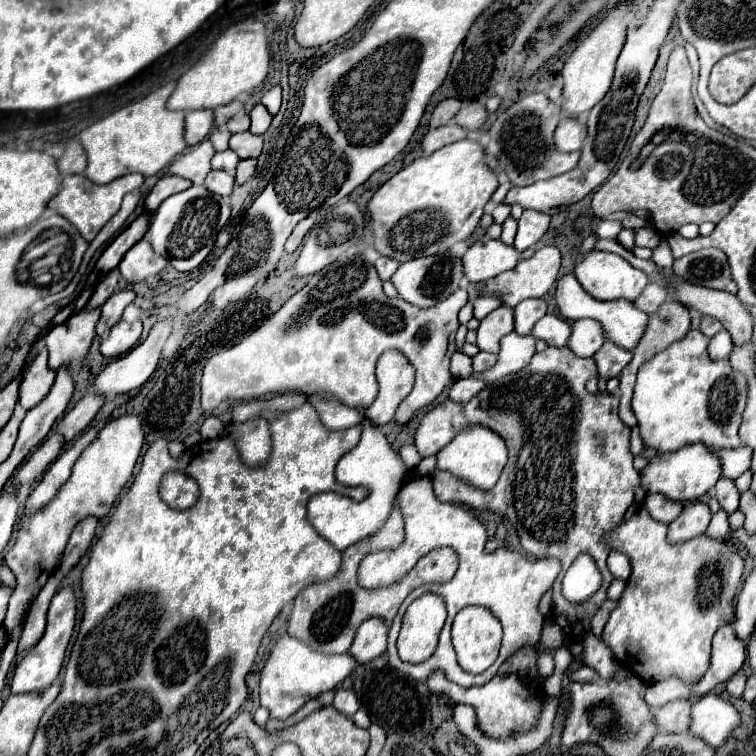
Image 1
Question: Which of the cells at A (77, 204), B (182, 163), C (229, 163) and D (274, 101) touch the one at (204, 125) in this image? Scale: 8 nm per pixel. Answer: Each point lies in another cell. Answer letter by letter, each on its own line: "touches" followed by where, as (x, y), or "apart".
A: apart
B: touches (198, 143)
C: apart
D: apart

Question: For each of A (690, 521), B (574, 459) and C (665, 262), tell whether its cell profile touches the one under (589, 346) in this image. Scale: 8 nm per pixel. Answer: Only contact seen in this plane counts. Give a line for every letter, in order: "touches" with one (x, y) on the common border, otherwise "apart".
A: apart
B: touches (577, 355)
C: apart

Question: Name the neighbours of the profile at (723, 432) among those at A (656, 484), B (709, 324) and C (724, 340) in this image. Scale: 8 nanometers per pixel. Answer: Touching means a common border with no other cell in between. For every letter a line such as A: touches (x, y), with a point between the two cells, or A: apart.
A: touches (686, 444)
B: touches (703, 334)
C: touches (711, 357)

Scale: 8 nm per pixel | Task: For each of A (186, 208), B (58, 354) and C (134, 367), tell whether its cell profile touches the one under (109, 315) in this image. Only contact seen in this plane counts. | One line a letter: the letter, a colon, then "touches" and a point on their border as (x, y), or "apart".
A: apart
B: touches (98, 320)
C: apart

